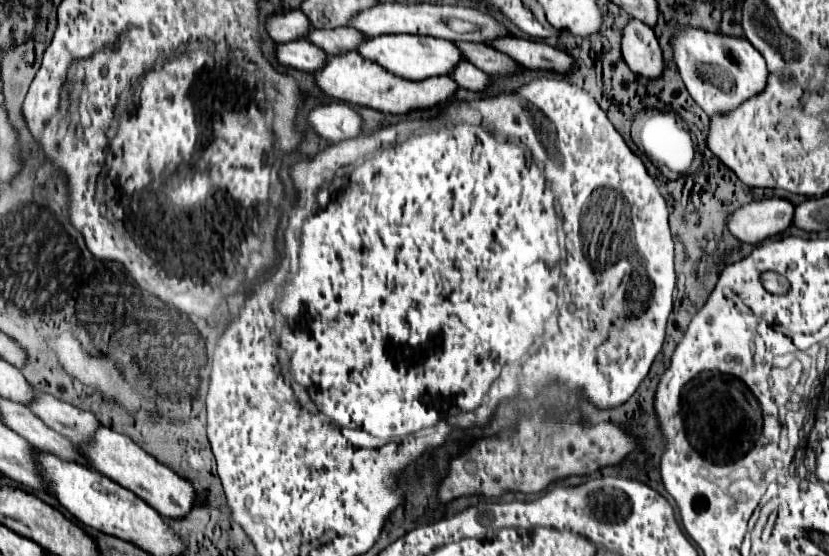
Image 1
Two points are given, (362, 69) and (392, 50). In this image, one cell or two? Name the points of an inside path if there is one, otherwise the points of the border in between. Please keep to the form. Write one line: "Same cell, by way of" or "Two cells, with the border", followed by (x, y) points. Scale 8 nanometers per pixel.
Two cells, with the border (355, 50), (359, 56), (371, 60), (371, 62), (376, 62), (387, 72), (407, 80), (412, 80), (413, 82), (432, 78), (433, 76), (448, 75)

